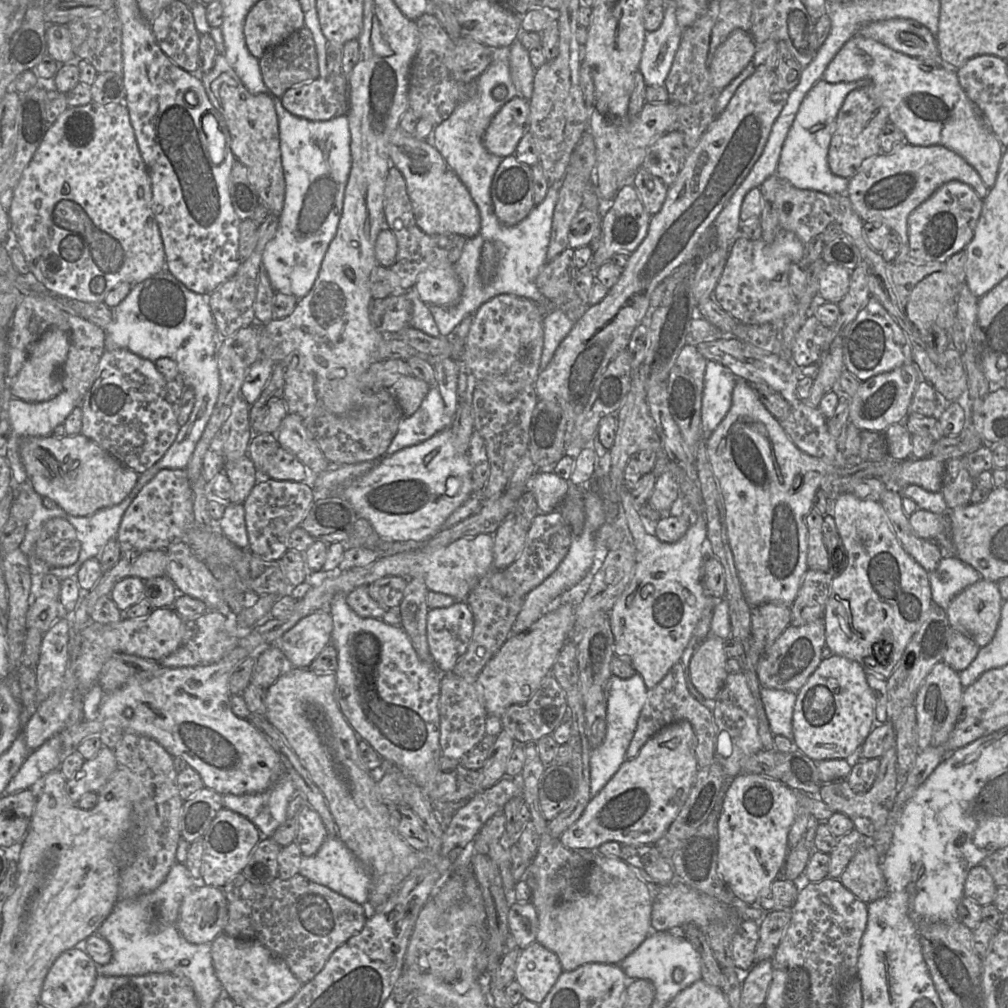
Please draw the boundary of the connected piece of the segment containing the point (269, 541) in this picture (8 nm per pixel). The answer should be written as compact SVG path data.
M261 477L243 503L248 550L263 560L280 560L288 550L289 534L300 526L314 498L315 492L306 482Z

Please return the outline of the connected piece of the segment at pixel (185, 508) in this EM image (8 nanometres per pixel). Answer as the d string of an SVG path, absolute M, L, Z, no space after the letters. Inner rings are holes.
M185 469L160 470L138 493L125 511L117 534L122 554L129 551L167 549L171 544L185 541L194 523L193 492Z

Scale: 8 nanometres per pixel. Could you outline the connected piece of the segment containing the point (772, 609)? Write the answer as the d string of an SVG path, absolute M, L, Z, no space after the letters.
M776 602L751 608L751 636L761 651L772 645L790 625L790 608Z

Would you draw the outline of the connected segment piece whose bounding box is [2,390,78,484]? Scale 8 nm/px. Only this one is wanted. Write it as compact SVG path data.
M62 391L54 398L43 402L26 402L19 398L11 397L7 403L5 416L11 424L11 435L2 450L11 468L12 479L15 483L22 484L28 480L23 466L19 447L20 440L27 436L49 436L50 431L59 424L63 424L68 415L78 405L67 391Z

